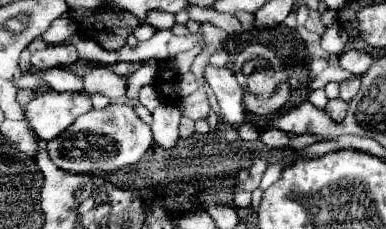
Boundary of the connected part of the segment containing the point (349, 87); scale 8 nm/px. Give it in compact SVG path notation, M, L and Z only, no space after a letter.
M355 78L355 80L345 80L345 82L341 82L339 86L341 86L341 92L339 92L339 96L345 100L345 102L349 102L355 94L357 94L357 90L359 90L359 78Z

